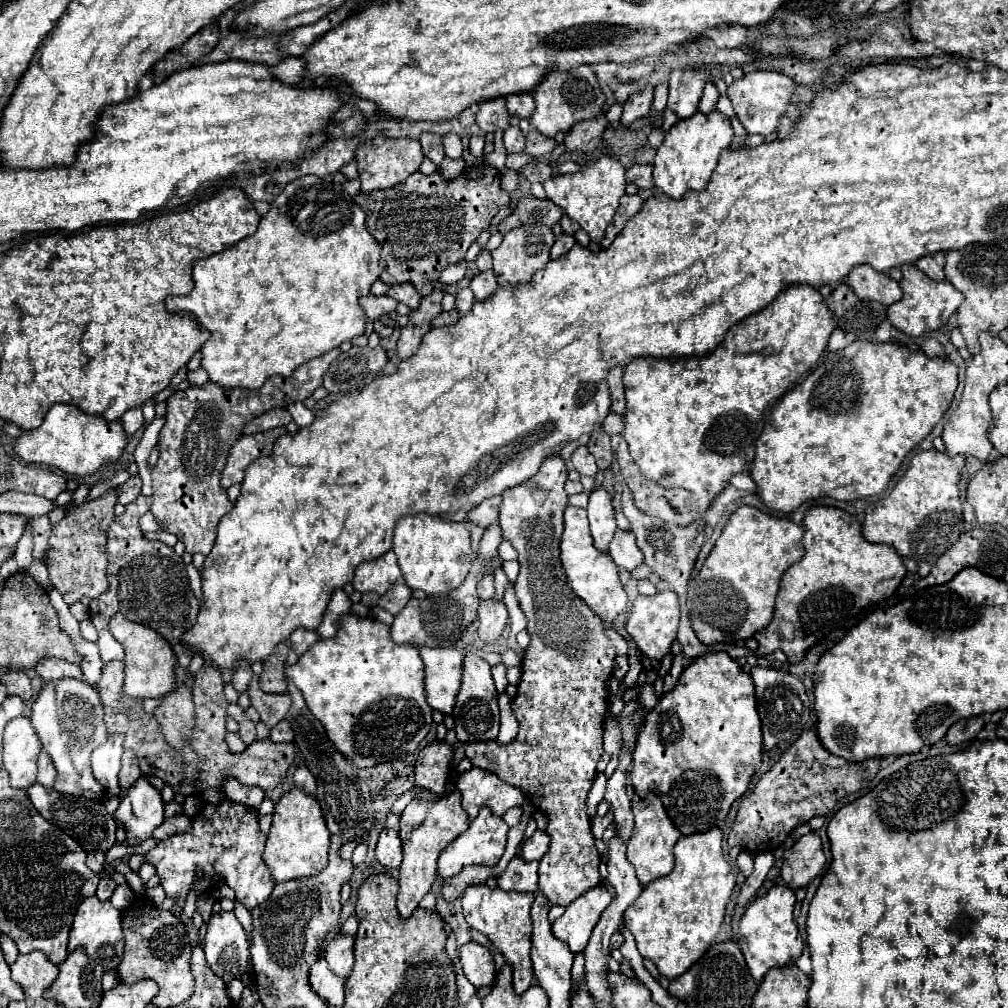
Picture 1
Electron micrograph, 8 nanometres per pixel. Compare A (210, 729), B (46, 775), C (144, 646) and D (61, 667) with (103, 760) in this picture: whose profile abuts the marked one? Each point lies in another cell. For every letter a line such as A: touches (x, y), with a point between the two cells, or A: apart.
A: touches (123, 738)
B: apart
C: apart
D: apart

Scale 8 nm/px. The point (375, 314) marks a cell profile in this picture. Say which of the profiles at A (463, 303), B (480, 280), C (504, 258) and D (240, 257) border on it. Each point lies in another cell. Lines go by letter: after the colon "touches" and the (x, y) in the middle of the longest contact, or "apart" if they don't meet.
A: apart
B: apart
C: apart
D: touches (361, 306)

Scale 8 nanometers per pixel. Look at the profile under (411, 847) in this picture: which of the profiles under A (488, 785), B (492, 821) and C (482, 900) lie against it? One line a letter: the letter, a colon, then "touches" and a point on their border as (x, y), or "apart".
A: touches (461, 803)
B: touches (446, 845)
C: apart

